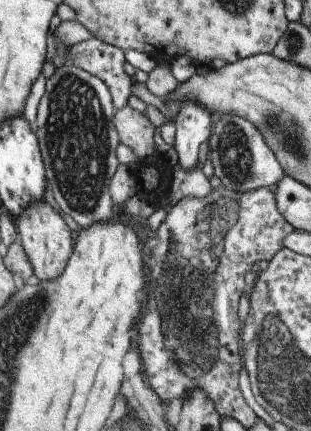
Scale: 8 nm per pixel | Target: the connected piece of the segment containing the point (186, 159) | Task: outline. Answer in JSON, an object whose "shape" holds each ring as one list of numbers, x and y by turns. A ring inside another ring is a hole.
{"shape":[[184,99,184,103,180,103,178,113,179,115,173,120,176,126,173,146,178,153,177,165,184,171,192,171,199,167,200,145,211,136,211,126,215,116,190,99]]}

